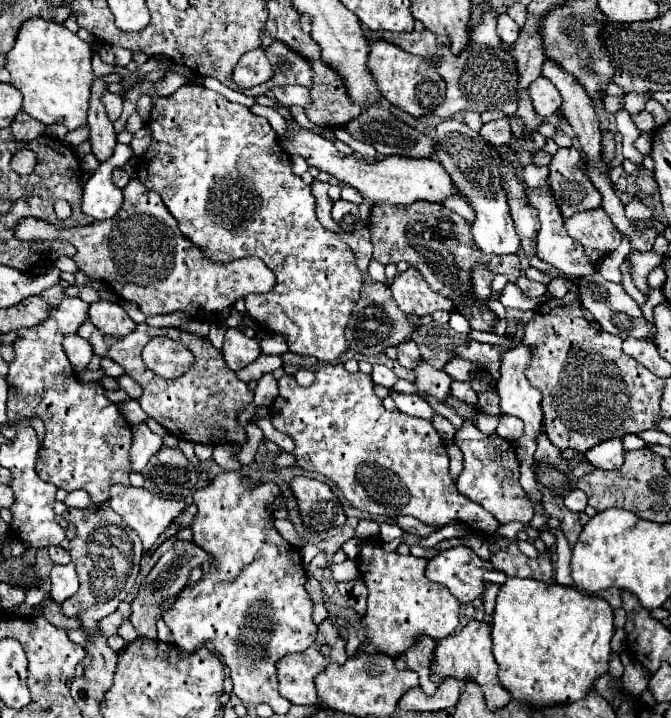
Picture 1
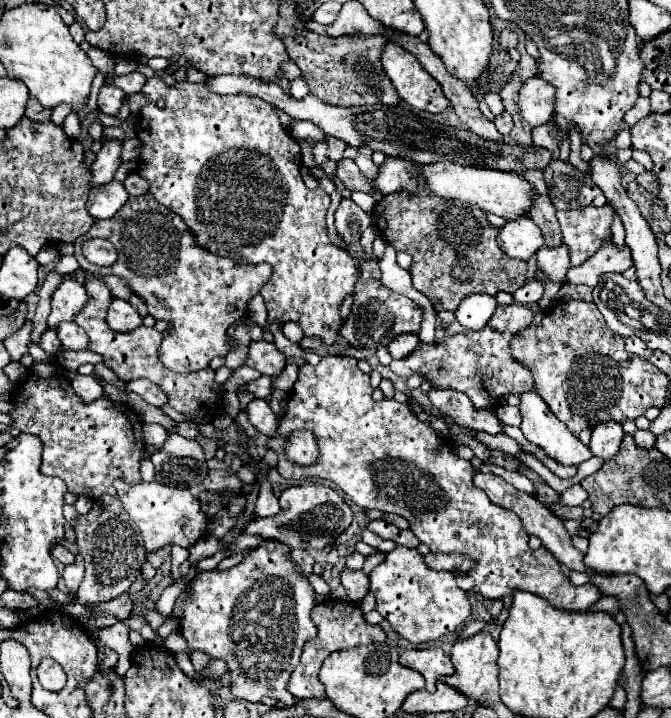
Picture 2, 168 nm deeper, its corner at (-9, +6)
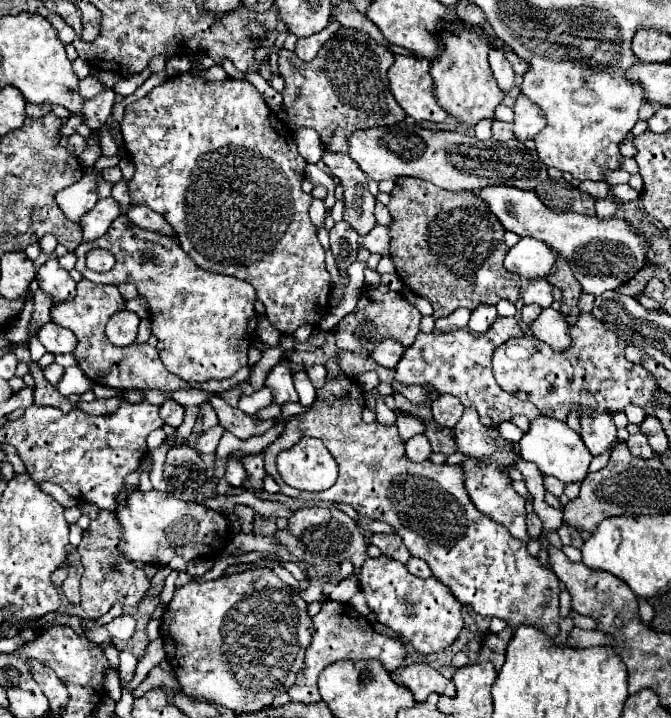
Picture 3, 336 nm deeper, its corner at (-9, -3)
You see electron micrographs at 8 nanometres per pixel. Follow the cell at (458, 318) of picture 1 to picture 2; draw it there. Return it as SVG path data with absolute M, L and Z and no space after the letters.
M470 295L460 303L456 309L456 319L472 331L480 331L482 327L488 325L488 319L494 315L498 303L496 297L492 295Z

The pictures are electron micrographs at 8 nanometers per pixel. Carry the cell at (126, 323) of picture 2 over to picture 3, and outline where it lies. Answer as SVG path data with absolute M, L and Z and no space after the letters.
M130 310L116 312L106 324L106 336L114 346L130 346L136 340L140 318Z

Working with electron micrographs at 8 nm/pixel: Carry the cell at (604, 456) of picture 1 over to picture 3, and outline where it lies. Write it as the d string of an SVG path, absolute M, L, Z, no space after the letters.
M592 414L592 416L580 416L580 436L586 444L586 448L598 456L602 454L616 438L616 426L610 418L610 414Z

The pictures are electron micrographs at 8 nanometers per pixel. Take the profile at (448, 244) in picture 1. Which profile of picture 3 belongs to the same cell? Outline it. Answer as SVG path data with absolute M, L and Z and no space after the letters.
M400 176L392 190L388 210L392 214L390 226L390 258L396 264L396 274L416 296L430 300L434 318L448 316L456 308L474 310L480 304L496 306L500 300L516 302L520 298L520 276L508 272L502 260L508 252L504 244L504 226L490 212L490 208L472 192L448 192L432 186L420 178Z

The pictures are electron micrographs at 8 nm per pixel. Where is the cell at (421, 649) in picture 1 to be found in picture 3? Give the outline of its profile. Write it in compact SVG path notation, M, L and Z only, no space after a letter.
M412 664L412 666L398 668L396 672L390 674L390 678L396 684L406 686L414 694L416 702L426 700L426 696L432 692L436 692L440 696L452 696L456 692L452 680L444 678L430 664Z

